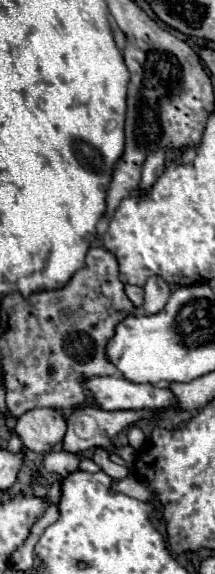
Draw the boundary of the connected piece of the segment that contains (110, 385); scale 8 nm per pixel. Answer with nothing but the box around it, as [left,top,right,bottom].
[82,376,174,410]

